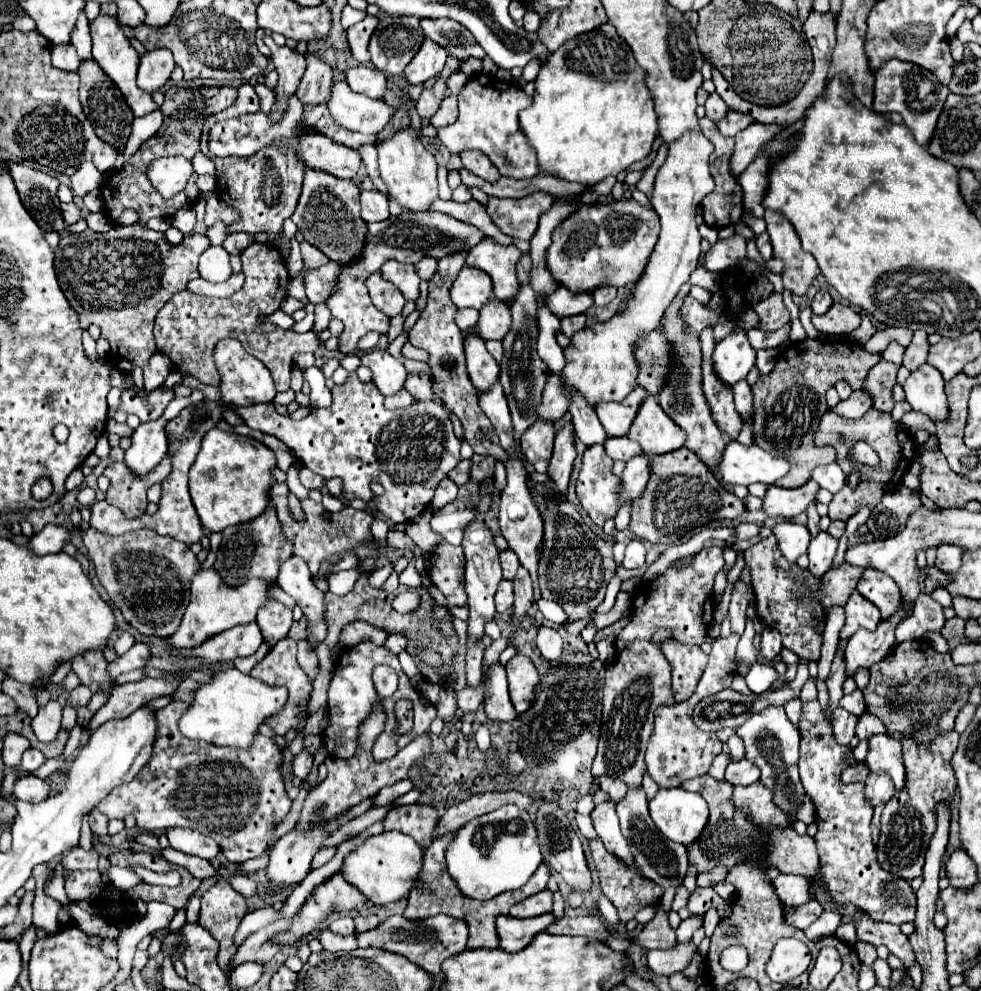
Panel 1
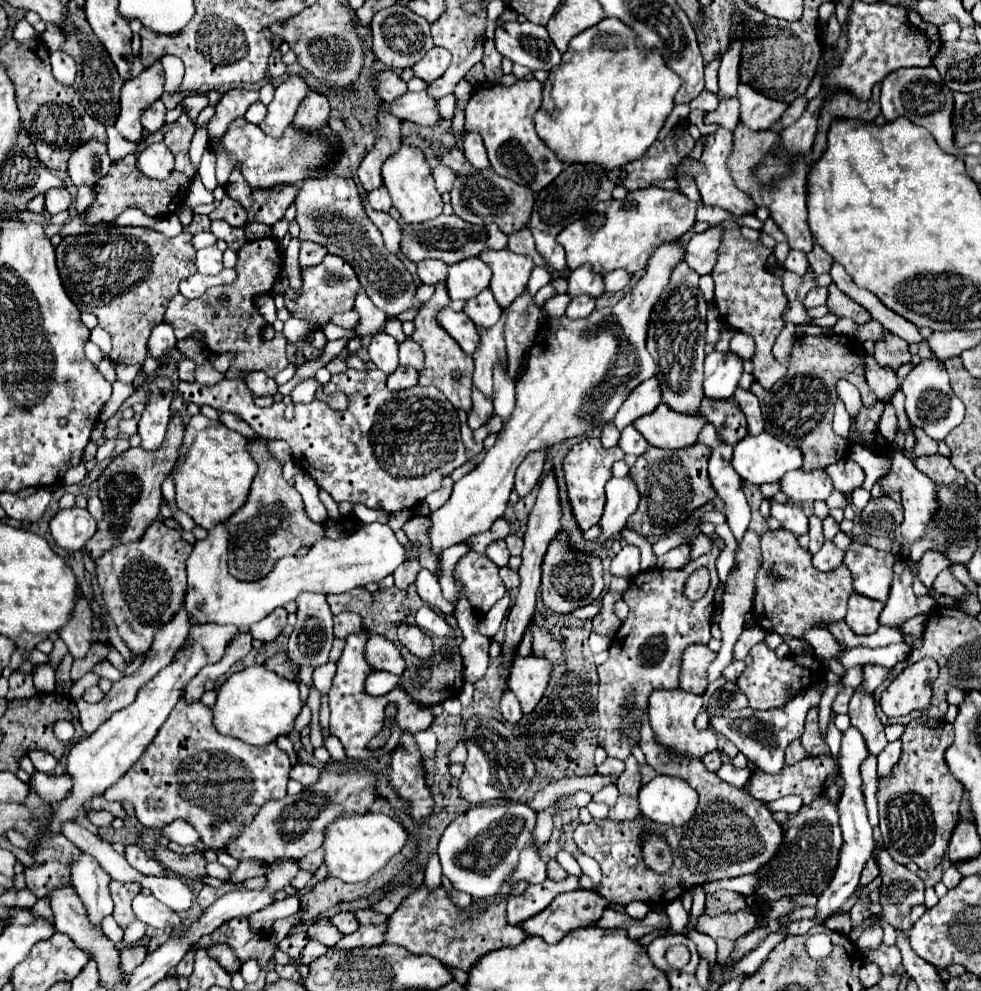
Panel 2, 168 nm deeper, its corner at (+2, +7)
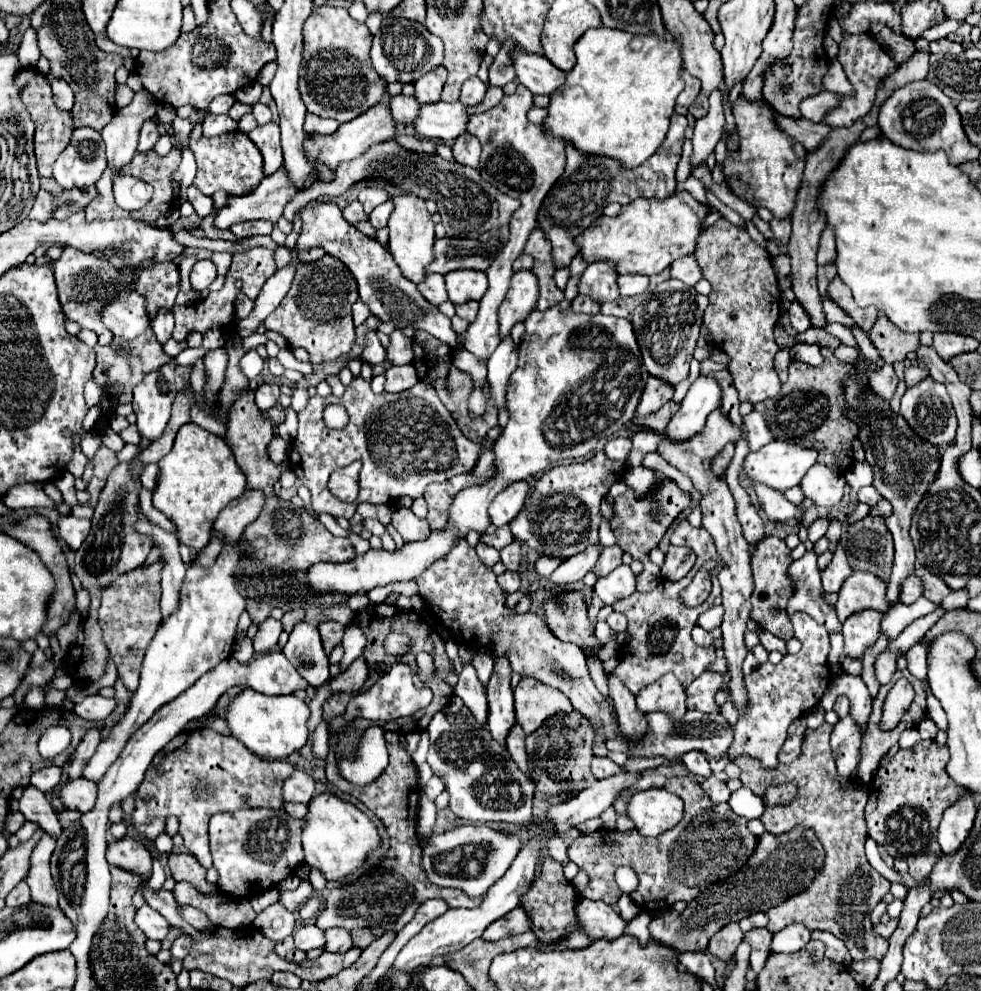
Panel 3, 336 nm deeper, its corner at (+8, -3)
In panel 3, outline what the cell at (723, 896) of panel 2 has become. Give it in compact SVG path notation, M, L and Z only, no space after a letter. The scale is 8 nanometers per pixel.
M728 924L728 928L724 926L724 930L710 940L708 952L712 956L728 962L728 958L736 952L736 948L742 940L744 940L744 932L740 930L740 926L738 924Z

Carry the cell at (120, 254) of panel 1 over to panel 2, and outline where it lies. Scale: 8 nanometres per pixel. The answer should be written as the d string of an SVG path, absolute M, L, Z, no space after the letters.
M110 228L98 230L92 234L64 236L56 246L58 270L62 284L70 296L70 300L80 308L80 312L96 314L100 326L112 336L112 352L110 360L116 364L144 364L146 360L146 342L156 324L162 322L164 310L168 302L178 294L178 284L182 278L188 278L196 272L194 254L196 248L192 244L192 234L182 232L174 238L166 238L160 232L150 228Z

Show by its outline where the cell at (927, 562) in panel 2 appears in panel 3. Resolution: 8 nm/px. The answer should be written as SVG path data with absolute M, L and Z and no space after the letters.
M916 576L904 578L900 586L900 602L902 604L912 604L922 596L922 582Z

